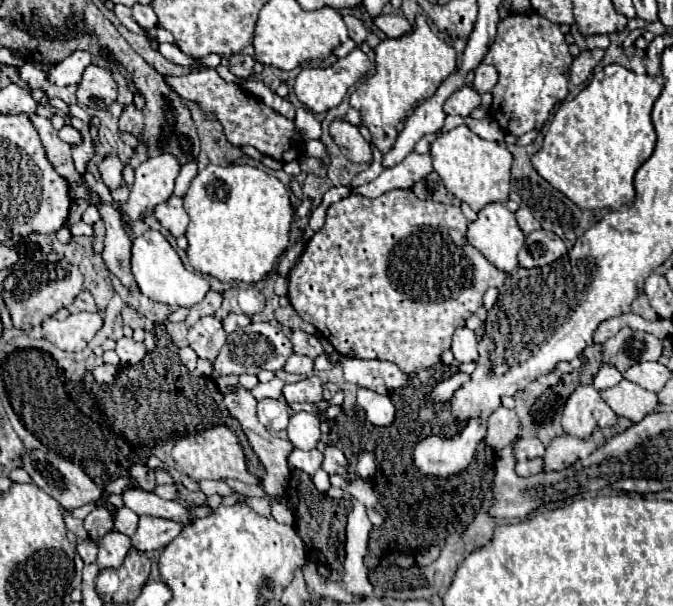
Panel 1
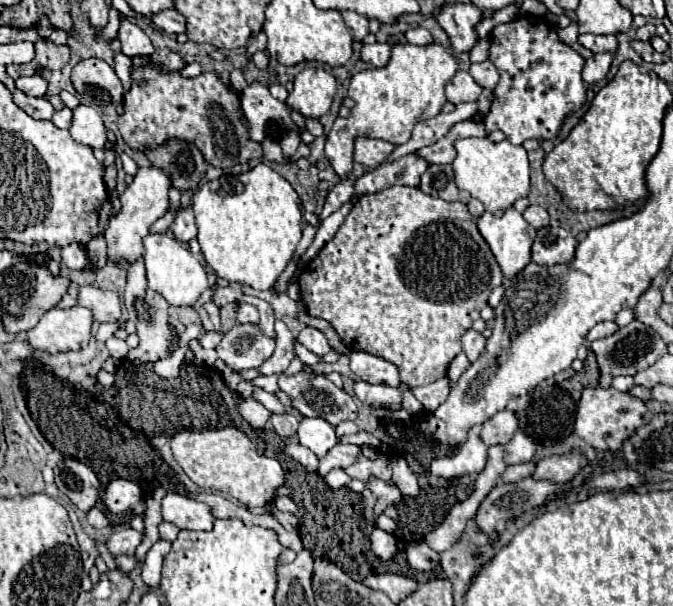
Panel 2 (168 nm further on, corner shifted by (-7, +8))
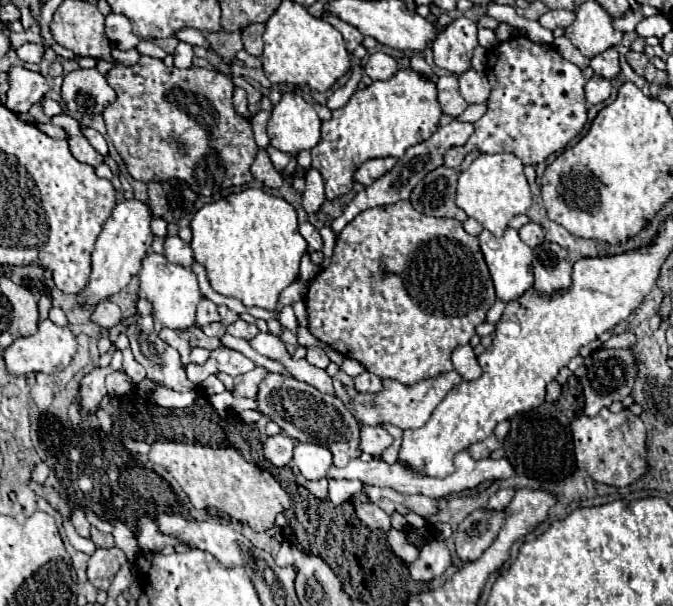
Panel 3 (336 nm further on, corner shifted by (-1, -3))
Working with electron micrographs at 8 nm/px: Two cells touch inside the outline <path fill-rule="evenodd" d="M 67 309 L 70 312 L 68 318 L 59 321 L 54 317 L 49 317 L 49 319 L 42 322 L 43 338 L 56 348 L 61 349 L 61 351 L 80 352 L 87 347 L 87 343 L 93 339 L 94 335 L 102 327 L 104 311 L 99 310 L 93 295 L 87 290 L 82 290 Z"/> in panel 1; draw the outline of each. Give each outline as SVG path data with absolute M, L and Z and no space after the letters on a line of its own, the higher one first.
M82 290L81 293L74 298L74 302L71 303L67 309L70 314L81 312L97 313L100 311L97 303L95 303L93 295L87 290Z
M104 311L70 314L62 321L49 317L41 324L43 338L61 351L80 352L102 327L103 317Z

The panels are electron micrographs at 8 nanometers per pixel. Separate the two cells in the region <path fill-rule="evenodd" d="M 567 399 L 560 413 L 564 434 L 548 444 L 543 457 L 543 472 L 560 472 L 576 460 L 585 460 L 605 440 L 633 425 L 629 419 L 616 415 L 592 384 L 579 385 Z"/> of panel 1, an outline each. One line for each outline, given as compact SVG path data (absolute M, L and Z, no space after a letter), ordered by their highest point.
M592 384L579 385L567 399L560 413L564 434L587 440L598 429L612 428L618 422L619 415Z
M618 416L618 422L614 427L598 429L587 440L578 440L578 437L567 434L554 438L548 444L543 457L543 472L560 472L574 464L576 460L585 460L605 440L611 439L613 435L632 425L629 419Z

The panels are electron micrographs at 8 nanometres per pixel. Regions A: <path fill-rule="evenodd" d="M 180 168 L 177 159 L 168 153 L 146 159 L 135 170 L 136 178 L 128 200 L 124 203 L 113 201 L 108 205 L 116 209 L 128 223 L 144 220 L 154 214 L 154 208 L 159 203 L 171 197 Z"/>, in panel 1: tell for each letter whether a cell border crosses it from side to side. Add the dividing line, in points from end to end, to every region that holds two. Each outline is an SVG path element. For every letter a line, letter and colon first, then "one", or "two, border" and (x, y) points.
A: one

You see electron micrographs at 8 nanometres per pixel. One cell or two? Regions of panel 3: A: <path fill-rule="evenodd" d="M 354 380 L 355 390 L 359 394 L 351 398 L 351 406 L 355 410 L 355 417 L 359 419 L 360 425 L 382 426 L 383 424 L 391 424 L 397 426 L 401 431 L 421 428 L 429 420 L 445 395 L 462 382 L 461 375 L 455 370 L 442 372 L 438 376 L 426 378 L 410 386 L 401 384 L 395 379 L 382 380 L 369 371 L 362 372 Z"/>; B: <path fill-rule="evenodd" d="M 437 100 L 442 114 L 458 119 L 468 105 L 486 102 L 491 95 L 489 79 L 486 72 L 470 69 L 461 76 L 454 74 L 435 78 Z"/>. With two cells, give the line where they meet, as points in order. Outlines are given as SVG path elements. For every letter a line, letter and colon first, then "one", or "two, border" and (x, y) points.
A: two, border (382, 380), (382, 388), (379, 391), (359, 393)
B: two, border (458, 77), (459, 93), (468, 104)

